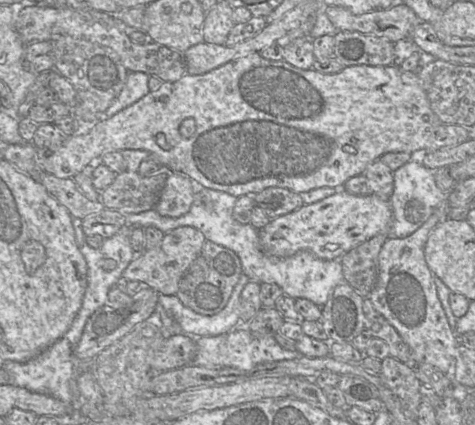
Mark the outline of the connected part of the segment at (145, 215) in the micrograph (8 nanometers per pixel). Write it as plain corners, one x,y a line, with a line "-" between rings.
205,188
195,193
190,210
178,218
162,216
153,209
124,215
125,226
154,227
163,233
184,226
198,229
207,241
233,251
240,259
242,274
246,275
251,282
276,284
283,290
284,295
293,299
304,298
322,307
334,289
346,283
340,260
322,260
307,251
300,251
289,257
266,254
260,245
258,230
251,224
240,224
233,218
233,208
237,198
225,192

